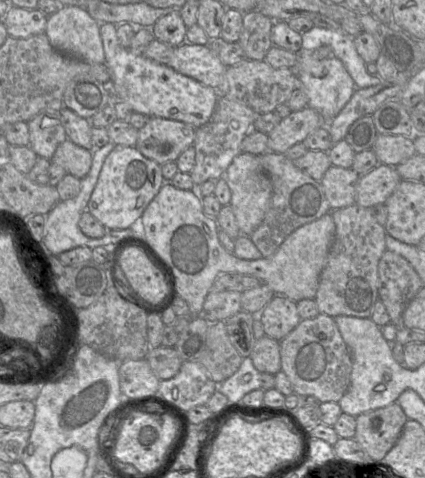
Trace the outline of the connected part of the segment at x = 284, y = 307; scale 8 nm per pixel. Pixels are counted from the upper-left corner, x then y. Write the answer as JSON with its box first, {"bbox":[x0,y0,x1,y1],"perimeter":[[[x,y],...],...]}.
{"bbox":[259,295,299,341],"perimeter":[[[274,295],[259,312],[266,336],[281,341],[299,324],[296,303],[286,296]]]}

